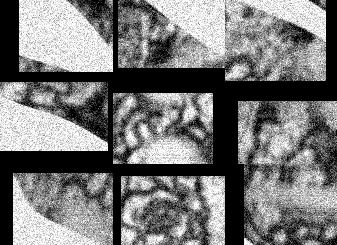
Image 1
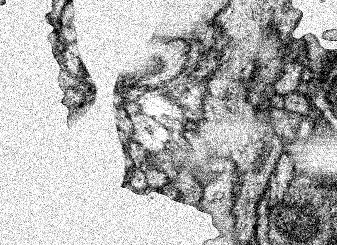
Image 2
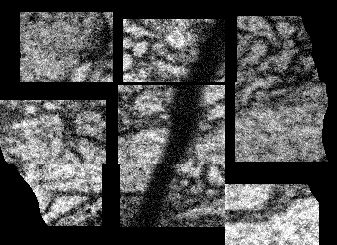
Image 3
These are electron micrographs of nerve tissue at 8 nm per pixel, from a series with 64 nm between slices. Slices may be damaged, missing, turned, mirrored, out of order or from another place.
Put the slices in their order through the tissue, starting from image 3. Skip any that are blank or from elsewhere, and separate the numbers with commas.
3, 2, 1

